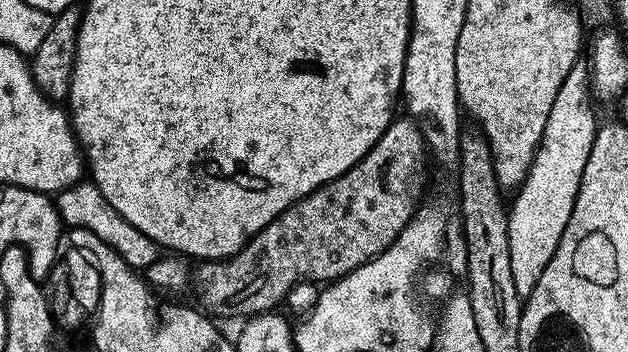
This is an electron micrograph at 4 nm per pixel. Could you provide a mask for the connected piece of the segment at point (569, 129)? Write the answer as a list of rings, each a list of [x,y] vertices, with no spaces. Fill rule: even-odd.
[[[579,61],[568,77],[564,77],[564,85],[560,85],[556,101],[552,101],[552,113],[548,113],[542,142],[534,153],[534,164],[522,186],[517,188],[514,204],[509,204],[508,253],[512,253],[512,281],[516,281],[516,293],[520,296],[528,296],[536,289],[536,281],[540,281],[540,273],[544,273],[548,261],[552,261],[564,225],[568,225],[568,217],[572,217],[580,181],[584,177],[584,165],[588,165],[588,153],[592,153],[600,126],[590,108],[590,95],[592,80],[588,67]]]

